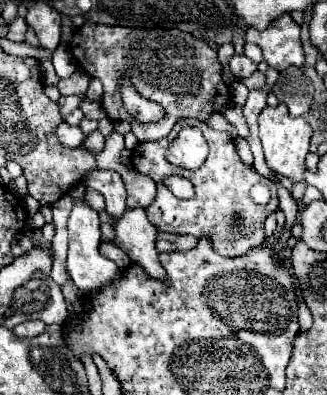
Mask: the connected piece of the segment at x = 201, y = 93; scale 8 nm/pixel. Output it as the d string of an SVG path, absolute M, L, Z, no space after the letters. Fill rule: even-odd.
M85 22L81 28L77 28L69 50L73 52L73 58L81 70L85 70L89 76L99 78L103 82L103 96L101 96L101 106L107 112L107 116L115 122L129 122L131 132L137 136L139 142L151 142L151 140L161 140L165 138L173 124L179 118L197 118L197 120L207 120L215 112L223 112L231 104L231 90L221 78L221 62L217 60L217 50L213 50L205 40L195 38L187 32L179 30L163 30L163 28L123 28L123 26L101 26L93 22ZM125 76L129 78L137 92L143 98L149 98L157 102L159 106L165 108L165 117L157 123L143 124L131 118L127 110L123 108L121 94L119 94L119 78Z

